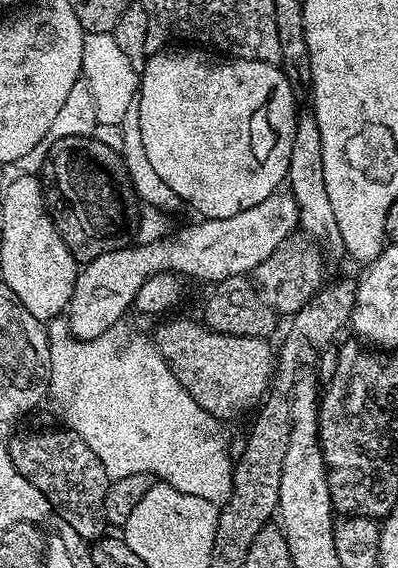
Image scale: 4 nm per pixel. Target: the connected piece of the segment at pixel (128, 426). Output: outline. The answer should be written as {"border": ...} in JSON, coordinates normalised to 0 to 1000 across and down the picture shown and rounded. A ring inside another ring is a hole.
{"border":[[[156,562],[123,567],[126,669],[121,692],[156,718],[173,761],[186,762],[231,794],[261,822],[269,842],[294,843],[374,833],[399,849],[430,854],[455,868],[492,871],[515,882],[563,886],[588,863],[588,822],[568,769],[558,764],[550,736],[535,734],[460,678],[432,660],[412,632],[397,623],[384,599],[337,593],[296,614],[284,585],[254,586],[234,600],[198,600],[176,585],[173,570]]]}

